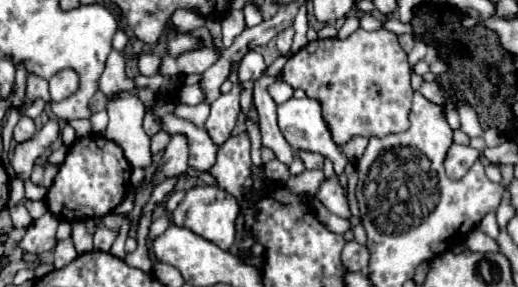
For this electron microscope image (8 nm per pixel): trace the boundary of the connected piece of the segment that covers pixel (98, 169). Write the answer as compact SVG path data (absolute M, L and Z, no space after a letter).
M101 136L79 138L67 152L65 162L59 168L59 174L49 188L45 202L47 208L67 222L87 220L91 216L105 216L121 204L127 194L129 184L129 162L123 156L121 146L109 142Z

